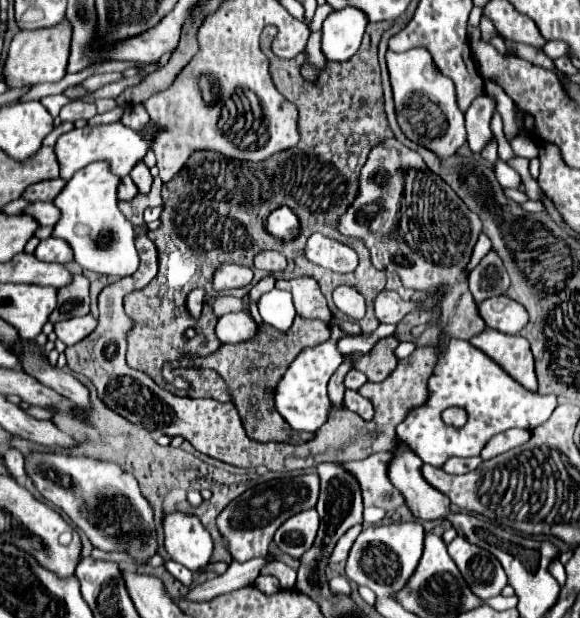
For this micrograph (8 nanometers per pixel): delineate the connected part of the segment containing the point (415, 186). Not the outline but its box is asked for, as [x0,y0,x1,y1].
[339,139,485,339]

